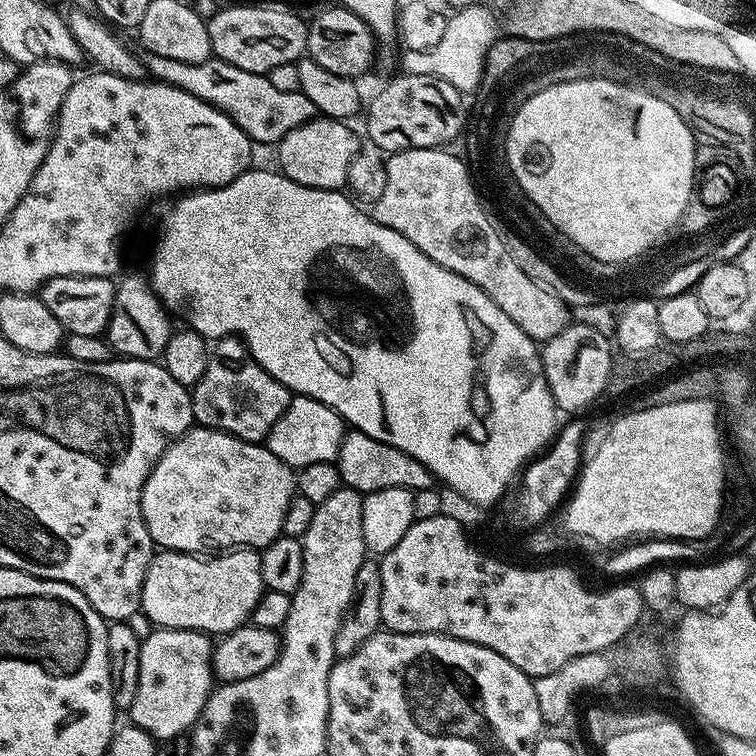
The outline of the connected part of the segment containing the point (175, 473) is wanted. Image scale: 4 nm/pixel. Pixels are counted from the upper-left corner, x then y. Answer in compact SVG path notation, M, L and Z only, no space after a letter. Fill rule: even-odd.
M193 426L177 440L169 443L162 458L154 466L150 478L144 483L142 490L142 514L146 522L146 530L150 530L150 538L157 549L169 552L191 552L193 554L216 554L221 550L235 550L237 548L255 548L262 550L270 542L274 542L282 534L282 518L286 518L286 506L290 506L296 492L296 478L293 469L282 463L263 443L243 440L231 436L229 432L219 432L216 428Z

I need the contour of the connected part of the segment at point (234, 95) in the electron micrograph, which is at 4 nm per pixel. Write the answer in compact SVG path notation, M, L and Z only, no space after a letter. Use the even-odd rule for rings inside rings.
M149 55L146 63L149 77L178 90L186 90L186 94L194 94L194 98L202 98L202 102L213 104L225 112L257 145L279 145L280 139L287 132L318 116L314 102L310 102L306 94L277 90L267 75L259 76L250 74L250 70L238 70L238 66L230 62L215 58L209 58L206 62L178 62L175 58Z

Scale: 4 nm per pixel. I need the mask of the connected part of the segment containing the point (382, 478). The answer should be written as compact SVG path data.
M355 430L345 431L340 452L335 458L335 466L340 471L343 487L367 494L374 490L387 488L430 488L433 487L434 477L418 458L410 458L402 450L390 446L386 442L378 442L378 438L370 438L370 434L362 434Z

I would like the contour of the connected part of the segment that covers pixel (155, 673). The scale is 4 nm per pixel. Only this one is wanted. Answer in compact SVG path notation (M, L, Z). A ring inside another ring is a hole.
M157 627L141 639L138 694L134 694L130 709L131 723L149 732L158 742L183 737L202 714L208 695L214 690L213 647L213 641L205 633L185 628Z

